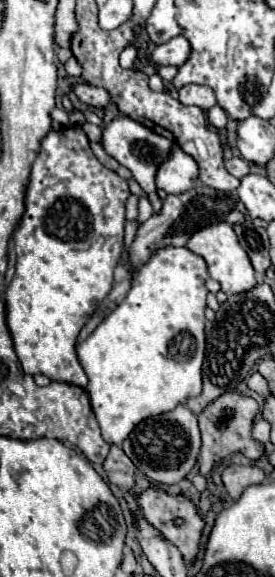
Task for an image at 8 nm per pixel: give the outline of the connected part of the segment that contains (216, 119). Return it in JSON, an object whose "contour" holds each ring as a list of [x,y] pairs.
{"contour":[[[213,105],[209,111],[207,111],[207,117],[209,117],[209,123],[215,127],[215,129],[223,129],[227,125],[227,115],[225,111],[219,107],[219,105]]]}

